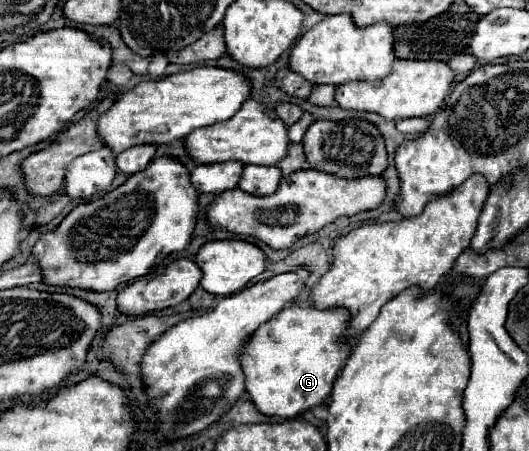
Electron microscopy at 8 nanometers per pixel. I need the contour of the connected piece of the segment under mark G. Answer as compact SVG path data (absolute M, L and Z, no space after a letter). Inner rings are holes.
M288 306L286 310L278 312L270 322L264 322L240 350L240 364L244 372L246 392L254 402L256 410L266 416L294 418L304 410L320 406L332 392L336 372L350 356L350 346L344 344L344 332L348 320L350 314L344 308L316 310L314 306Z

